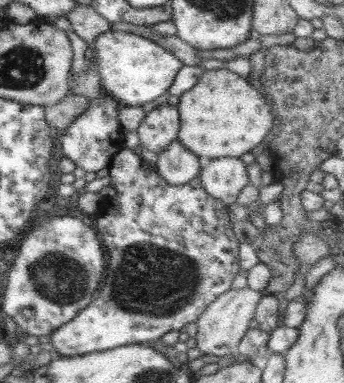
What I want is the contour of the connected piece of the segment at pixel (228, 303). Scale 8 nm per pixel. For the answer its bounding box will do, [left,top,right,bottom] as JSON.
[195,287,262,357]

